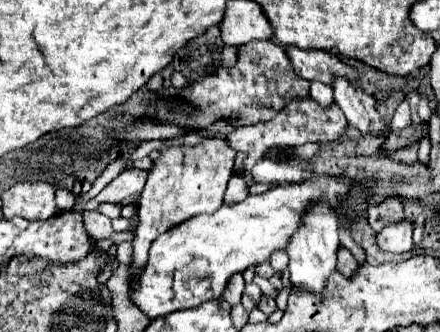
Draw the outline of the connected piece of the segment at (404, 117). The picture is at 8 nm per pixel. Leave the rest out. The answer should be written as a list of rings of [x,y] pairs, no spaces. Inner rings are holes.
[[[402,100],[390,122],[390,130],[402,130],[406,126],[410,126],[410,108],[408,108],[408,100]]]

